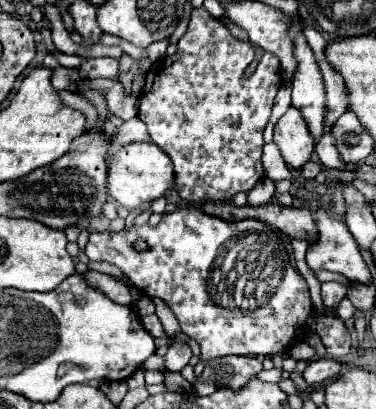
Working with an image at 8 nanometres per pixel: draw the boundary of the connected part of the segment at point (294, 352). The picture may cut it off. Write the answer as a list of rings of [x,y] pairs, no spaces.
[[[303,340],[303,342],[299,342],[295,348],[291,348],[289,356],[291,356],[295,362],[311,362],[311,360],[315,360],[315,358],[317,358],[315,350],[313,350],[305,340]]]

